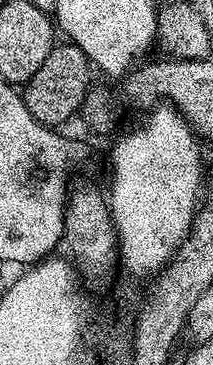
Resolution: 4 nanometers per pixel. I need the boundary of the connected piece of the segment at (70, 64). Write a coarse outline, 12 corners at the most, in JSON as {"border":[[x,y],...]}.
{"border":[[55,43],[21,89],[28,114],[57,129],[79,115],[92,65]]}

